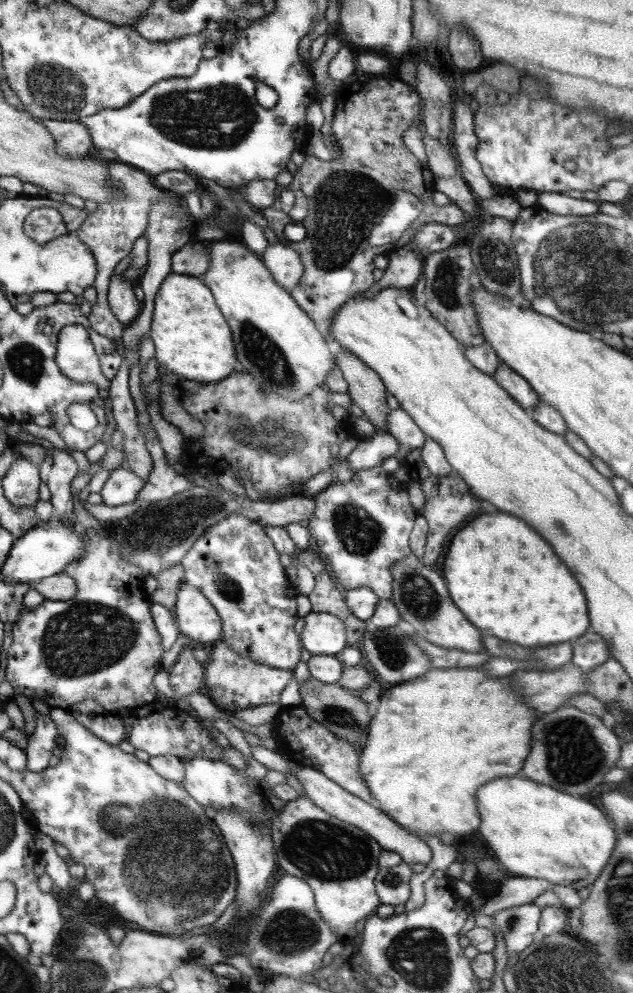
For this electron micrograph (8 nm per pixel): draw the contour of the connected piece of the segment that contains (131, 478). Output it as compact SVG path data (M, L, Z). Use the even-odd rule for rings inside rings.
M117 468L107 475L99 492L105 506L119 506L133 502L144 483L139 475L127 468Z

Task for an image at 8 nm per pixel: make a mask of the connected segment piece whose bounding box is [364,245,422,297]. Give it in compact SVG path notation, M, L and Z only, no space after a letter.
M408 245L395 249L387 254L387 267L378 282L373 282L364 294L372 297L379 289L406 289L416 284L422 276L422 259Z

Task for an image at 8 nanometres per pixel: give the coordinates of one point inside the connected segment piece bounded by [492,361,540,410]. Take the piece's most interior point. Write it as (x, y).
(517, 388)

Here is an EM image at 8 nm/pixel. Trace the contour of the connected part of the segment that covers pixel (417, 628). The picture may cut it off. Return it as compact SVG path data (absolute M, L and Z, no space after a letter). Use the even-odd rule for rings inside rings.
M412 553L403 558L403 561L395 562L395 565L391 567L391 588L390 601L395 605L400 620L410 624L414 633L422 635L427 642L449 650L485 651L484 646L481 646L479 630L475 626L471 626L465 620L465 616L449 600L443 578L429 567L423 566Z

